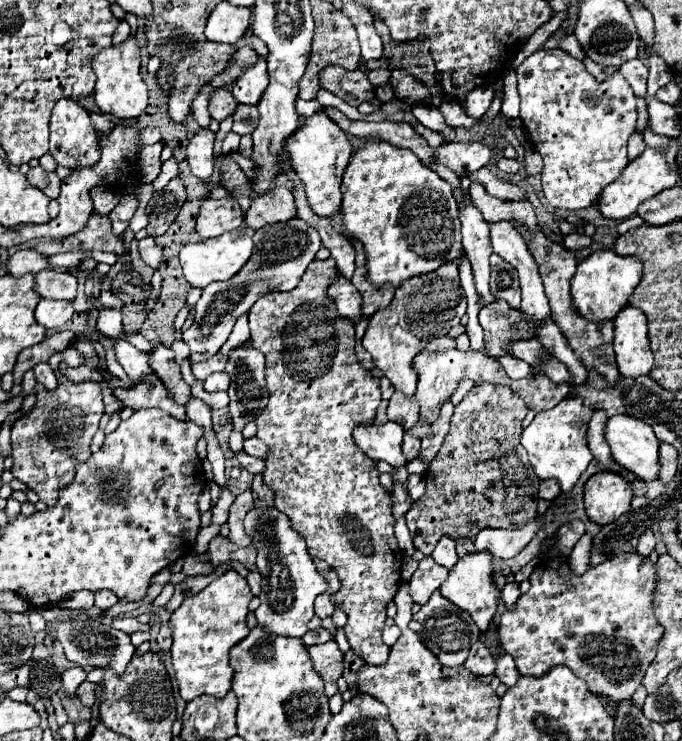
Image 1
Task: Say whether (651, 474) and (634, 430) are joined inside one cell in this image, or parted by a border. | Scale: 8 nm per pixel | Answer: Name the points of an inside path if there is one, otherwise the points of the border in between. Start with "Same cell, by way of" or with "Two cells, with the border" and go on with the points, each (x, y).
Same cell, by way of (642, 452)

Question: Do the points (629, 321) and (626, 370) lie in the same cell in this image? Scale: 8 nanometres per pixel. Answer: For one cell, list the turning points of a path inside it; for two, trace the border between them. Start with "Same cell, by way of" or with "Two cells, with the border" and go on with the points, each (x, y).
Same cell, by way of (624, 365)

